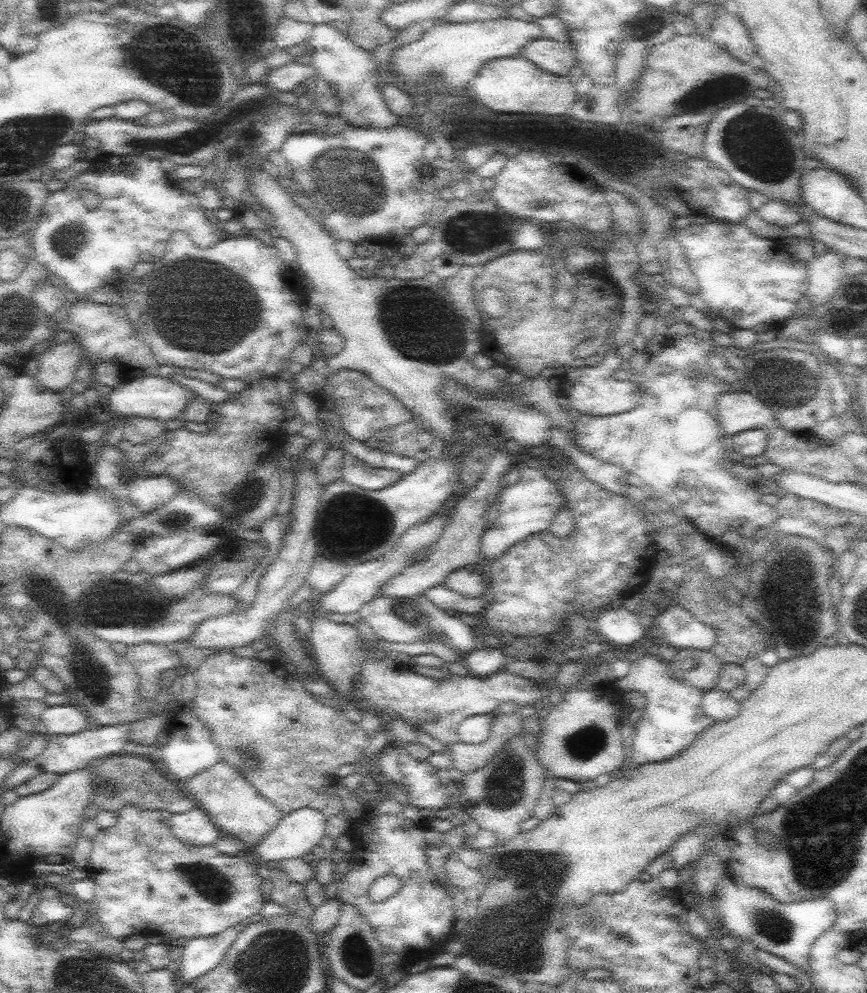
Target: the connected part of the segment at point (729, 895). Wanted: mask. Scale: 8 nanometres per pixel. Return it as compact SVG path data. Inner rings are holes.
M728 872L719 881L718 886L716 886L716 896L712 900L719 916L720 927L717 933L725 933L737 941L747 940L754 945L756 950L764 950L764 952L783 958L795 965L796 968L800 968L803 971L806 970L811 977L811 972L809 972L811 948L820 935L834 926L837 919L834 902L830 898L818 898L818 900L804 900L802 906L780 904L768 892L752 888L746 882L742 882L742 880L734 880L734 876L731 876Z

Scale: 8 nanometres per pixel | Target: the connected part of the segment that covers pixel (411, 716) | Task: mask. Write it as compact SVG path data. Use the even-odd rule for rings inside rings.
M364 619L354 625L359 630L361 651L364 654L355 688L368 700L367 706L385 718L399 715L413 725L415 730L421 726L423 731L446 747L460 742L459 724L462 721L480 714L496 714L499 706L505 702L513 702L523 711L533 710L543 698L539 687L541 680L518 676L504 669L486 678L468 674L450 678L444 676L444 680L434 675L417 674L410 670L410 664L396 661L398 652L383 652L383 656L378 657L376 652L379 650L380 638Z

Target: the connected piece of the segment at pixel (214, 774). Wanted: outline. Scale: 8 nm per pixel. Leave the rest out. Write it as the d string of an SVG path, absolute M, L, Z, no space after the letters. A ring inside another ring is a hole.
M224 760L181 784L184 784L183 789L192 795L198 806L210 816L216 828L223 834L245 842L250 848L258 846L285 816L276 805L262 796L246 776L234 766L224 763Z

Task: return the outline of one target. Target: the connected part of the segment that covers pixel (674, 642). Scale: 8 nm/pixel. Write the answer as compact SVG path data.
M668 606L656 620L670 652L672 648L710 650L717 642L715 630L683 606Z

